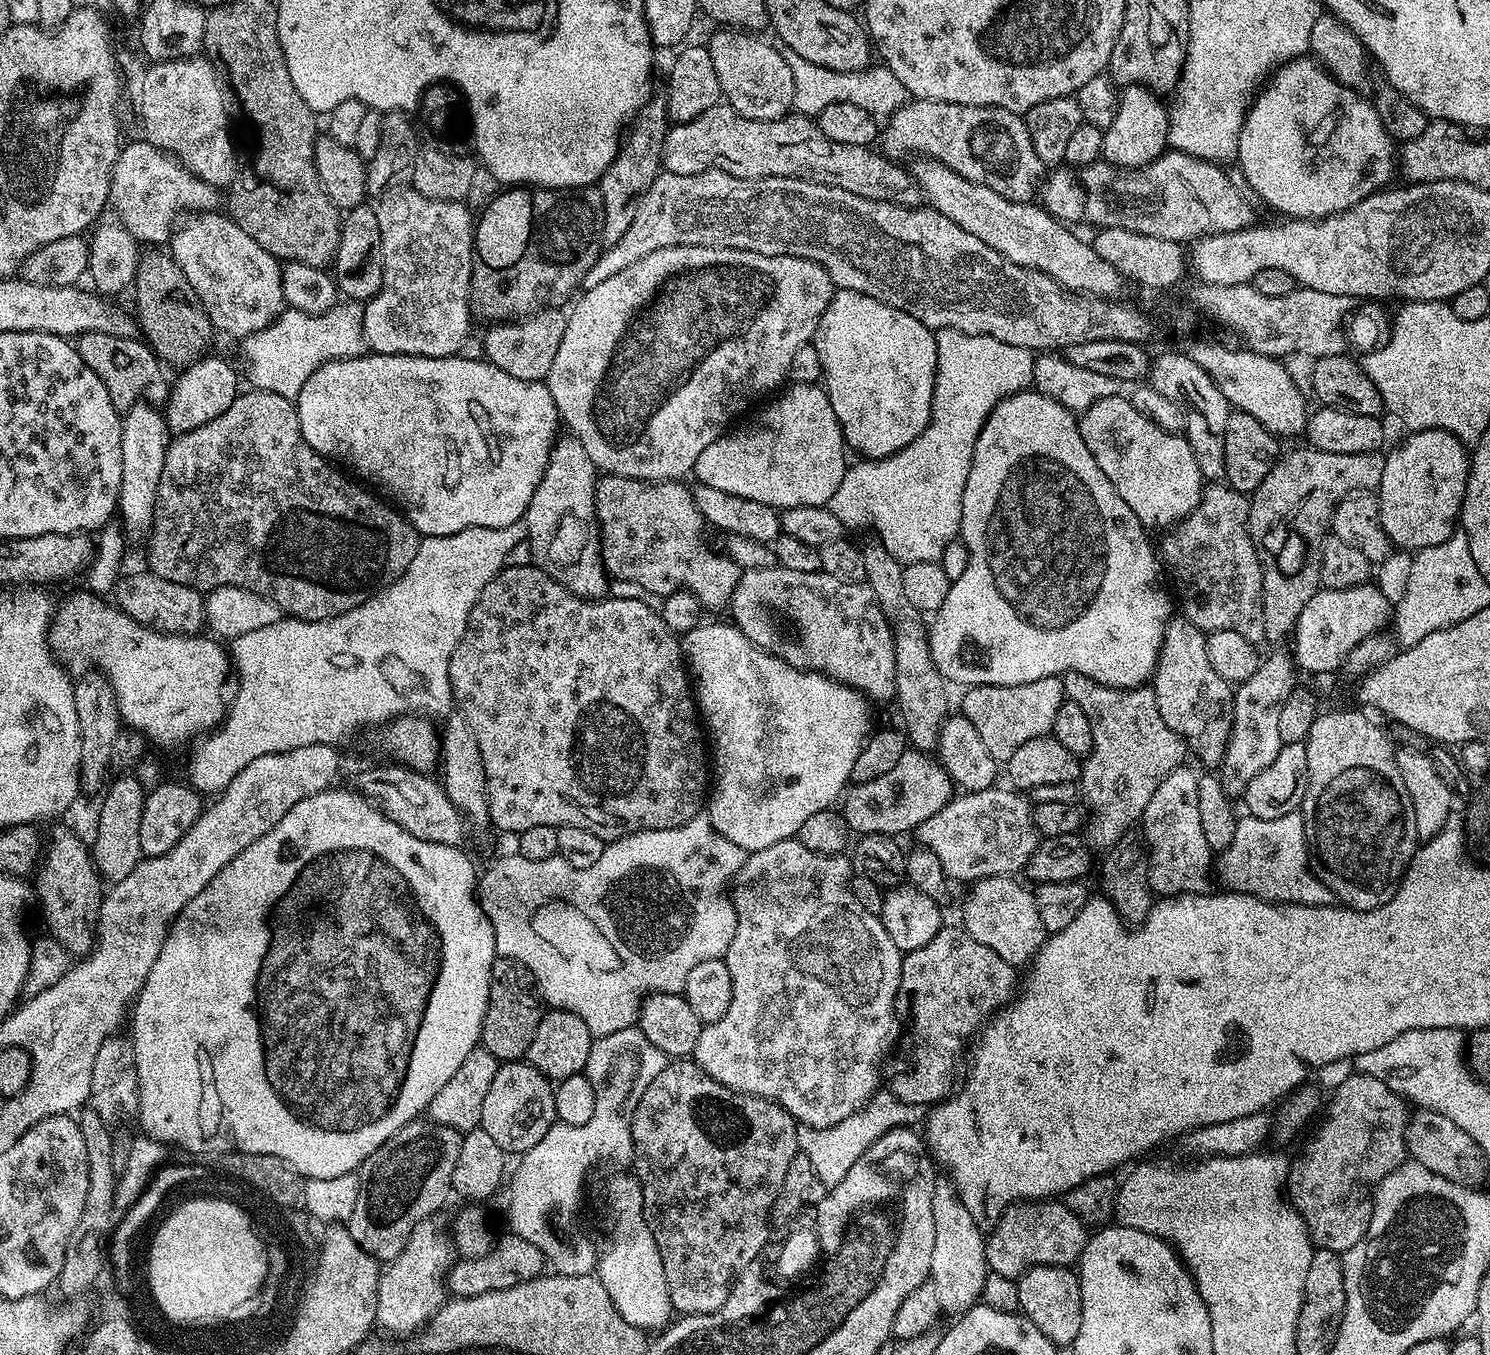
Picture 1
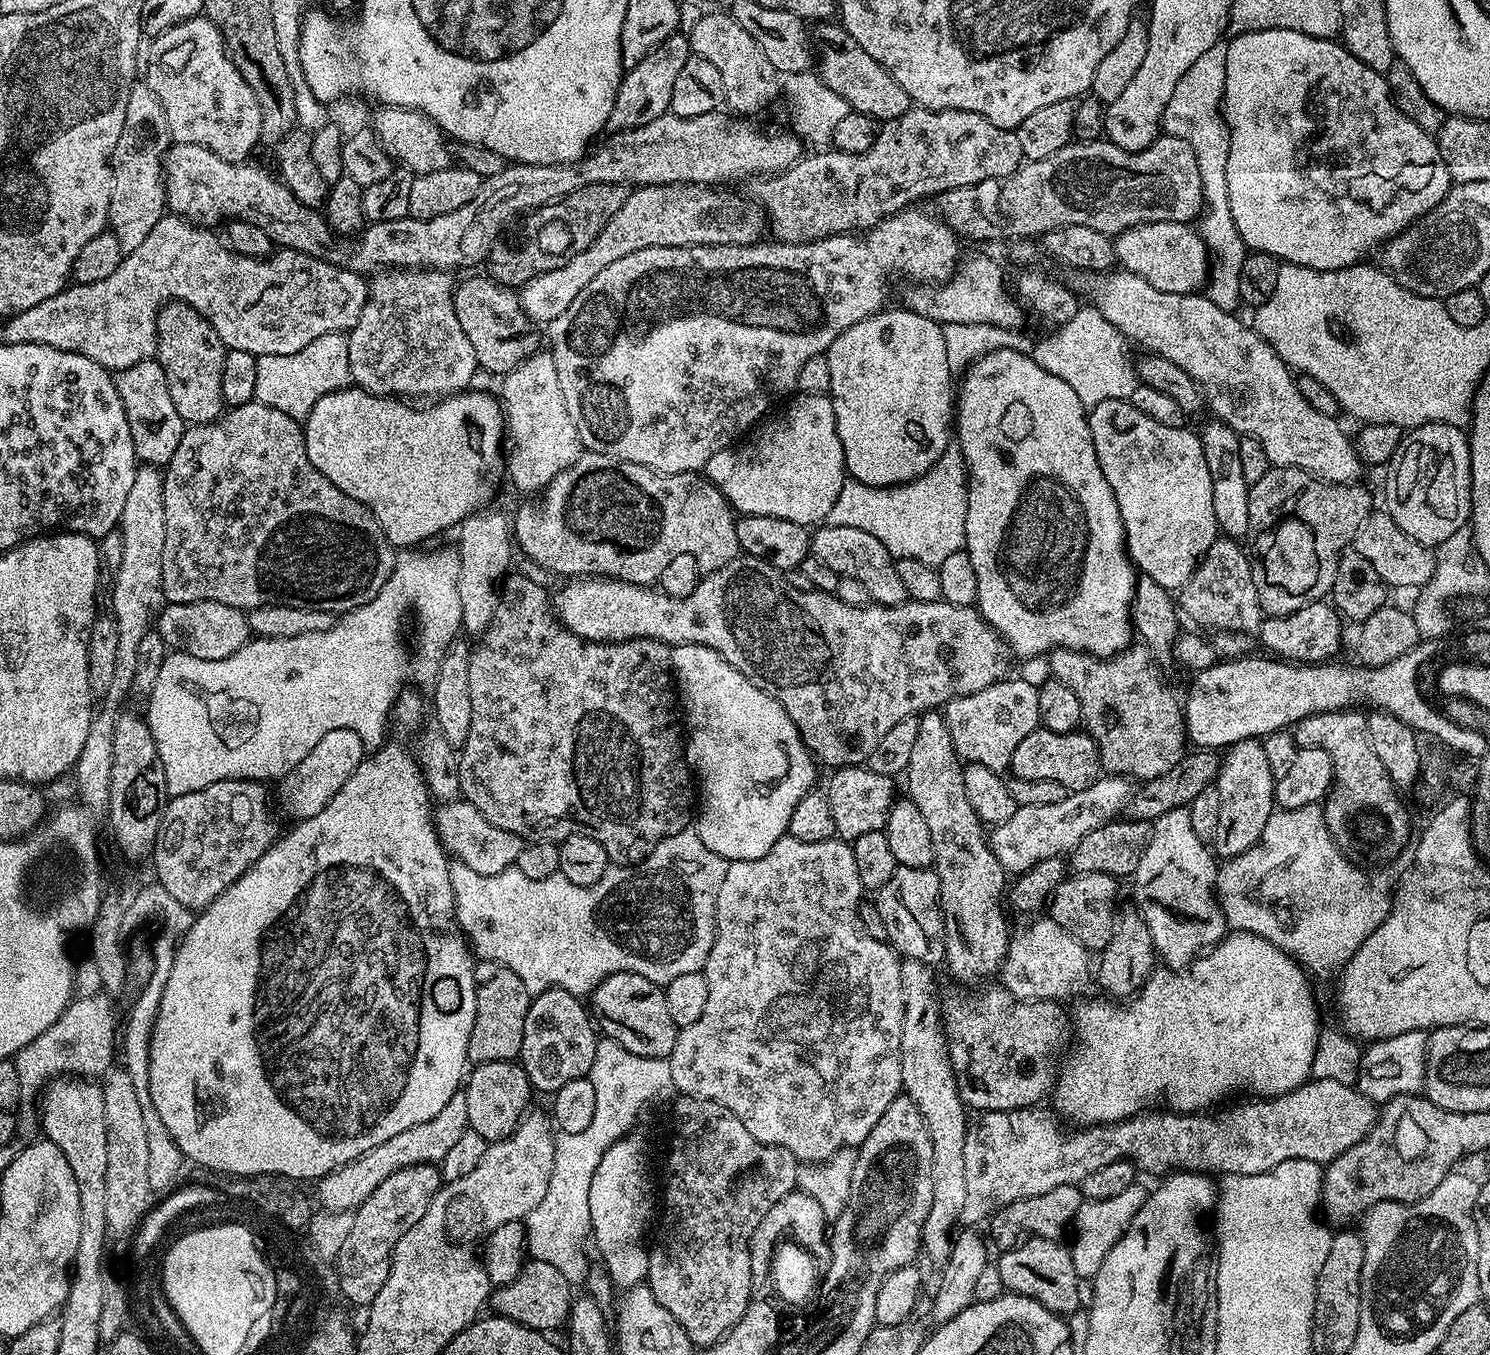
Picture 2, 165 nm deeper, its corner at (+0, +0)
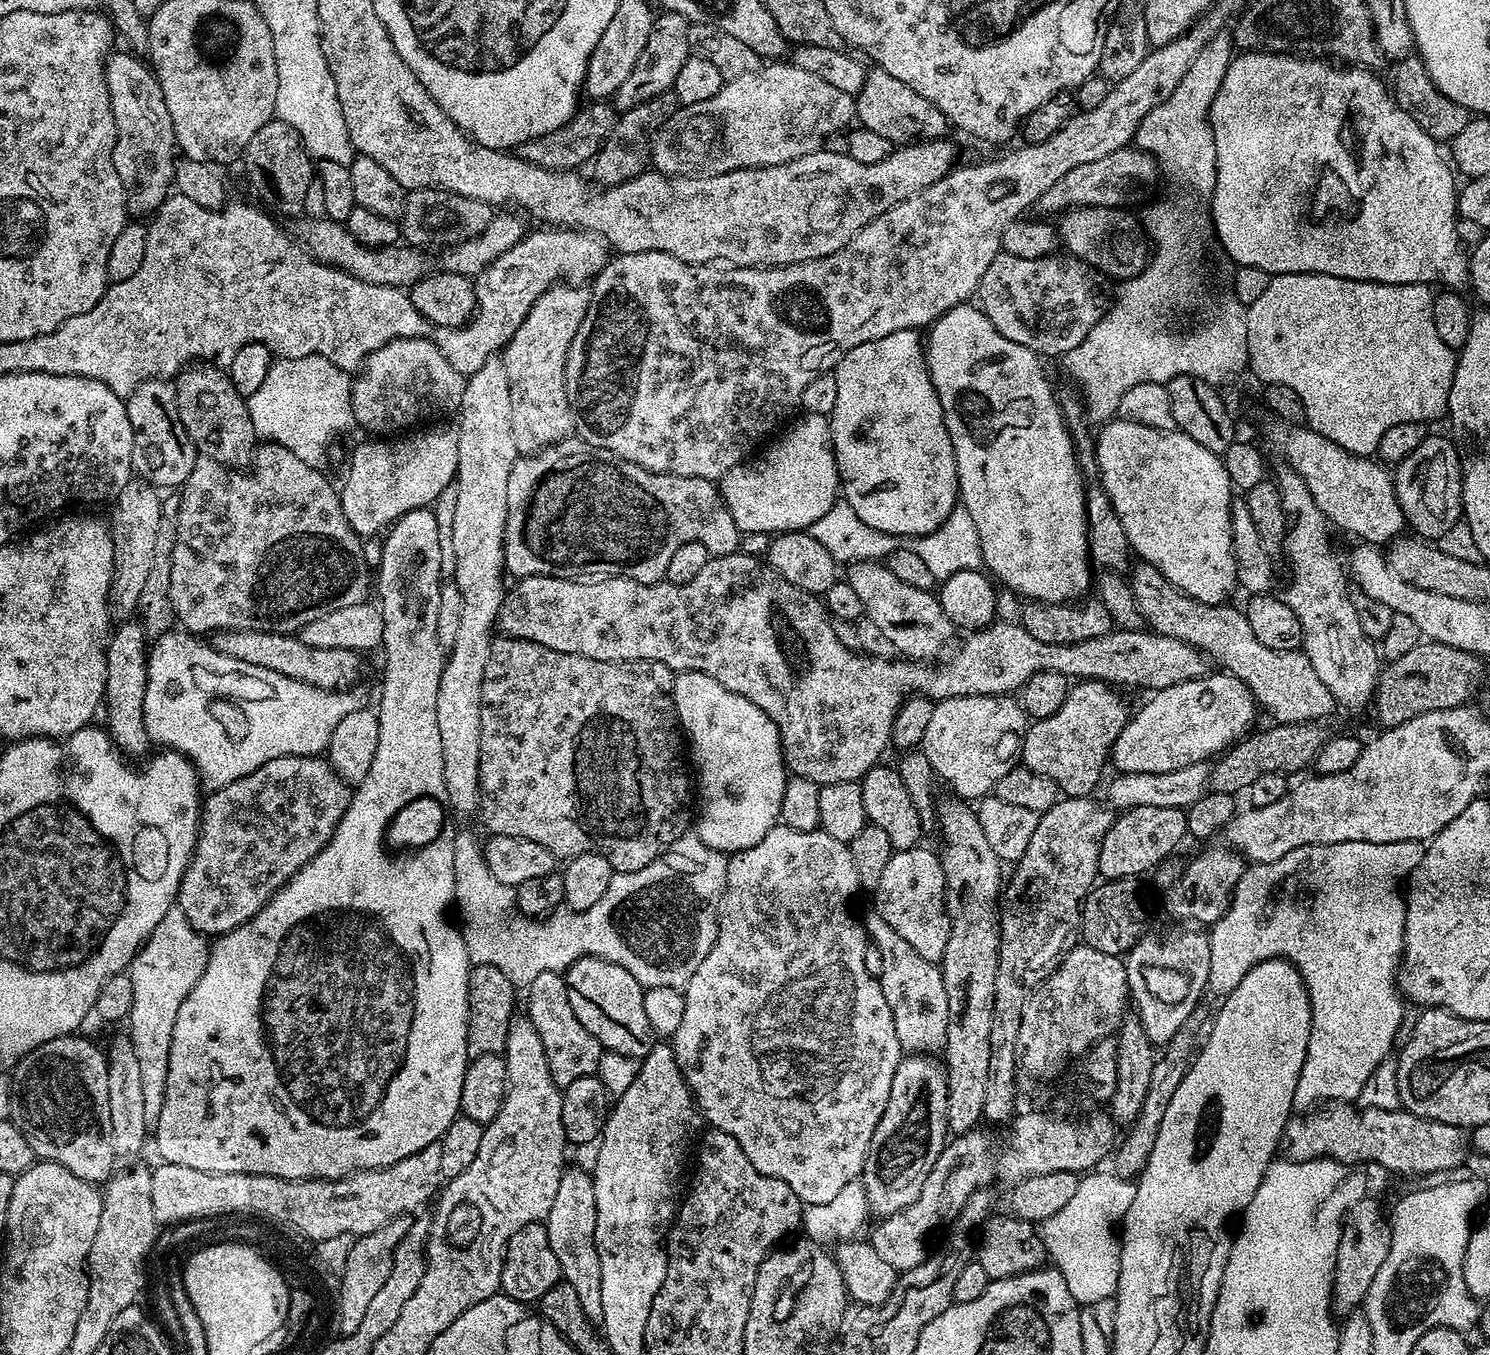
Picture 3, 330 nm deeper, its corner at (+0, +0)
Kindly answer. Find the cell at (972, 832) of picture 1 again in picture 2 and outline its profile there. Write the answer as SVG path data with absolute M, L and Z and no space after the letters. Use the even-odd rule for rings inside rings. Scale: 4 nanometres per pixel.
M1104 774L1089 788L1069 792L1062 802L1054 802L1051 806L1019 806L1006 822L991 829L994 854L1005 873L1019 874L1046 858L1071 853L1090 830L1098 830L1123 813L1124 804L1133 791L1133 785L1125 777Z

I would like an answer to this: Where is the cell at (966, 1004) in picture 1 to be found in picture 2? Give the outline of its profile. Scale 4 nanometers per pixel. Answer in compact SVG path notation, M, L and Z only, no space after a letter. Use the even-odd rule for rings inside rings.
M1003 986L996 988L984 988L977 996L967 996L964 992L952 992L942 1000L942 1015L944 1017L944 1036L948 1040L948 1053L952 1069L956 1075L956 1085L960 1091L960 1097L969 1109L976 1108L977 1113L982 1112L1016 1112L1019 1108L1030 1108L1041 1103L1040 1100L1049 1095L1055 1089L1056 1078L1058 1075L1058 1065L1062 1057L1069 1051L1070 1045L1074 1040L1074 1026L1070 1021L1070 1016L1064 1013L1065 1005L1054 1000L1019 1000L1010 994Z

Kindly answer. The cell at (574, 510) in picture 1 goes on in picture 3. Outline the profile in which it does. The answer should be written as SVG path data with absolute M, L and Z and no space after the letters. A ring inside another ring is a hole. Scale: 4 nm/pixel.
M557 282L547 288L530 308L530 314L518 326L518 330L502 349L502 359L506 366L506 378L510 382L510 430L514 430L514 446L517 453L531 454L540 452L552 444L565 439L573 431L572 411L566 394L566 358L574 334L586 318L590 306L591 291L576 282Z

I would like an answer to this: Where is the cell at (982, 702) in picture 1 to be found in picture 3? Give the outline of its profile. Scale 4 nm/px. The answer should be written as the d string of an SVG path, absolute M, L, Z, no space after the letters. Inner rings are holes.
M1011 695L1002 696L955 696L939 701L930 714L922 745L923 754L929 760L935 775L953 788L955 795L965 802L976 802L989 795L996 783L1010 770L1017 767L1020 745L1030 723L1021 701Z

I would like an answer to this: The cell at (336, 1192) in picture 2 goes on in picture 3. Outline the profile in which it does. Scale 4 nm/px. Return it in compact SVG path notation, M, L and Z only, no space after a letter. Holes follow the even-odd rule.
M438 1142L418 1150L418 1154L410 1154L410 1158L402 1158L402 1162L394 1162L385 1168L368 1168L365 1172L341 1176L339 1180L287 1180L249 1172L214 1174L206 1170L193 1170L190 1166L174 1166L163 1162L157 1165L157 1168L151 1169L152 1181L150 1182L150 1202L154 1204L154 1218L157 1225L169 1226L211 1216L239 1214L248 1217L252 1212L261 1212L297 1224L297 1227L303 1228L301 1234L305 1239L315 1242L334 1238L334 1234L350 1234L353 1238L370 1234L386 1226L391 1220L407 1217L409 1215L407 1212L415 1213L420 1210L415 1208L422 1207L428 1199L431 1201L442 1184L440 1175L442 1146Z

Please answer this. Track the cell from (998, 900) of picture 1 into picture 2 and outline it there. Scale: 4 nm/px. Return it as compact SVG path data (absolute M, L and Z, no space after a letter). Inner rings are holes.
M1051 918L1036 920L1011 933L1002 965L1002 986L1019 1000L1067 1001L1067 996L1078 995L1088 980L1088 956L1089 949L1062 930L1058 922Z

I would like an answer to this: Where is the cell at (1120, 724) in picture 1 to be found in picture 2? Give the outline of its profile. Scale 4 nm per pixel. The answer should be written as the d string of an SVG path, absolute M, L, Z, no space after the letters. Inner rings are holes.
M1133 643L1117 656L1107 658L1059 647L1047 653L1047 660L1048 668L1052 671L1049 673L1055 680L1074 690L1074 695L1082 706L1083 731L1094 738L1100 755L1100 766L1105 773L1143 782L1158 778L1158 774L1166 774L1166 770L1178 766L1178 762L1186 754L1182 704L1178 696L1176 700L1175 694L1168 689L1168 684L1160 673L1161 665L1150 654L1147 644Z

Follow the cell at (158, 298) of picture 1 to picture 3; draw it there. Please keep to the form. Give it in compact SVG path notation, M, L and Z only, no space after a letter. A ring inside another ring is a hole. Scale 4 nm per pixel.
M208 362L189 366L175 377L176 397L178 398L178 418L186 426L186 434L192 439L200 456L214 458L227 468L244 470L251 465L258 447L258 437L254 422L250 422L250 410L245 397L234 390L227 371Z

